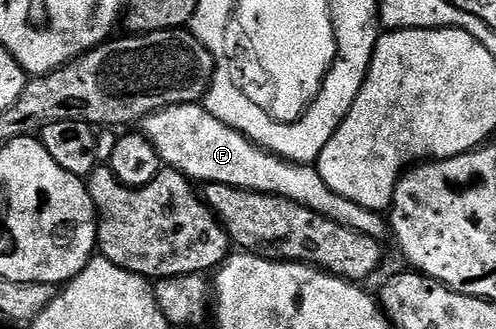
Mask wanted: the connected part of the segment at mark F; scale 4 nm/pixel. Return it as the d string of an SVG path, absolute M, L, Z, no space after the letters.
M200 103L173 105L152 113L141 122L140 132L156 147L167 168L182 173L191 182L202 185L232 186L234 189L252 190L254 193L272 194L290 202L300 203L310 211L324 215L328 220L348 230L368 235L379 241L388 235L385 216L377 210L360 207L352 200L332 192L315 166L297 165L285 161L236 132L216 119Z

